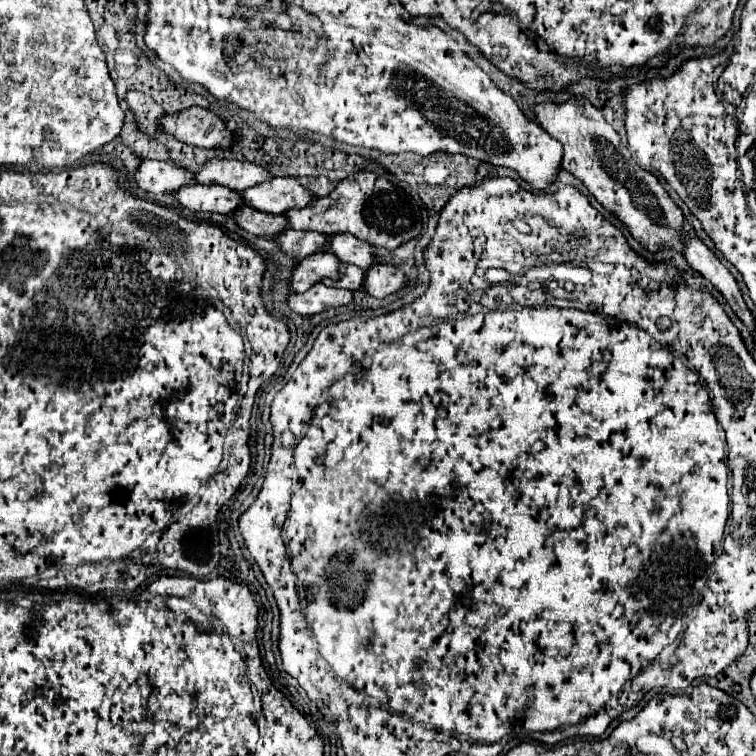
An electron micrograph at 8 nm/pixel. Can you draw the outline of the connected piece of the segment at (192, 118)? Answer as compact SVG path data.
M192 106L176 114L164 114L160 128L176 140L198 148L230 146L234 132L226 128L224 120L206 108Z

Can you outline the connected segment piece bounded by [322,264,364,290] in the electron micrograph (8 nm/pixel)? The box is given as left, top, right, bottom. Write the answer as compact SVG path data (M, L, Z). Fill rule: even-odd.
M342 264L342 272L338 272L338 280L322 280L326 286L338 286L346 290L360 290L362 288L364 270L354 264Z

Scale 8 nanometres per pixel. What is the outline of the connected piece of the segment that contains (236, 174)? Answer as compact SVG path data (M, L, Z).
M210 158L202 164L202 170L196 172L196 180L202 184L222 184L232 190L246 190L254 184L260 184L270 178L270 172L264 166L256 166L246 160L228 160L228 158Z

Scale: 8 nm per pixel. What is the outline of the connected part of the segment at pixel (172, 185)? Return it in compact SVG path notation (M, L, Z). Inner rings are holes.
M142 160L136 170L136 184L138 188L146 192L176 192L178 188L186 184L194 184L194 172L174 166L172 162L160 162L160 160Z

